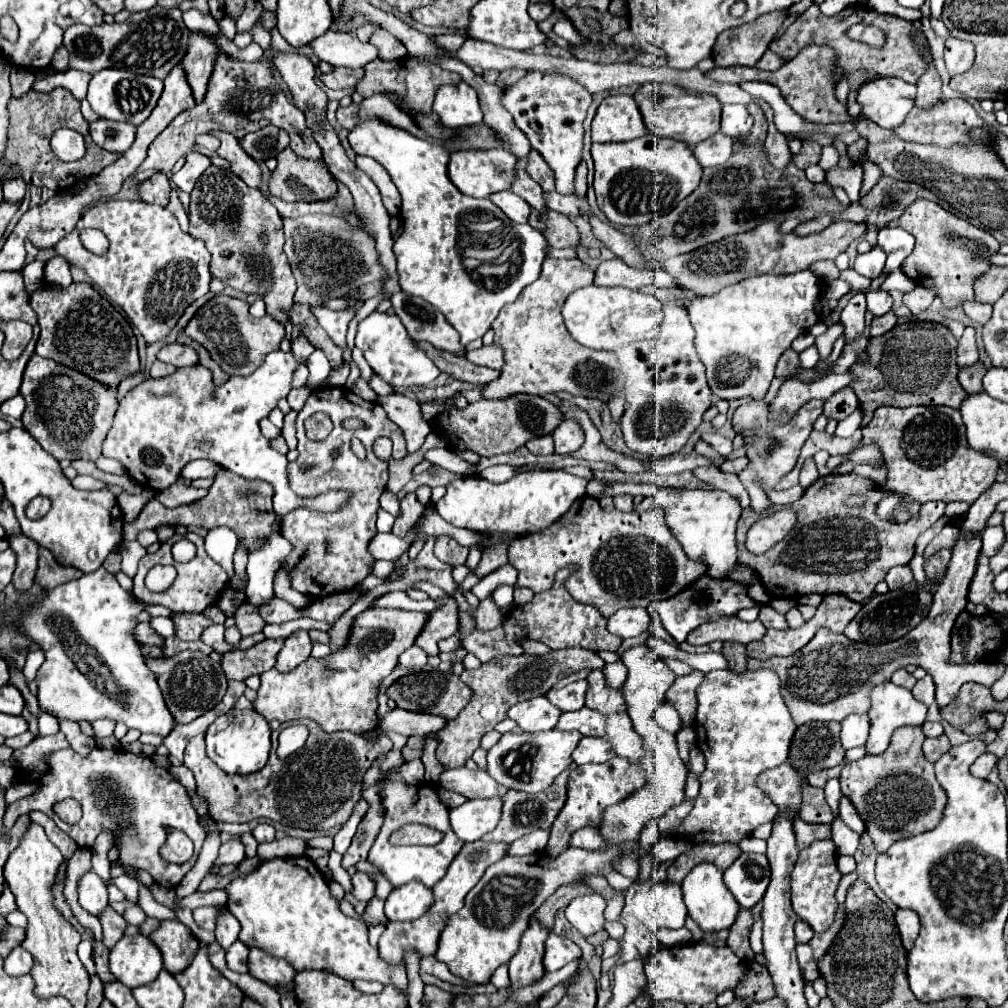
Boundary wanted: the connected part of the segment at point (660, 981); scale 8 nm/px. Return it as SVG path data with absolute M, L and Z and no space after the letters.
M686 944L678 948L662 948L656 954L648 956L644 962L648 986L646 992L656 1000L678 1000L684 1004L708 1004L728 988L736 988L738 980L746 970L746 962L728 948L716 948L710 944Z

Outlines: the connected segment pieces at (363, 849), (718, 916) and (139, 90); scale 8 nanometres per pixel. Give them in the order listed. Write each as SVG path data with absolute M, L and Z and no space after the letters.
M376 786L368 788L362 798L369 803L368 812L364 814L354 838L352 838L352 844L350 848L346 850L344 858L342 858L342 868L348 868L360 860L366 860L368 856L368 850L370 846L374 844L378 832L380 832L380 826L382 826L382 820L384 820L384 809L380 804L379 796L376 796Z
M698 864L698 868L694 868L690 872L690 876L686 876L686 880L682 882L682 894L684 894L684 904L688 908L688 916L704 932L728 930L738 918L740 906L734 900L734 896L730 894L730 890L724 886L722 872L718 868L712 868L712 864Z
M106 68L106 70L100 70L98 74L92 76L86 100L90 102L92 110L100 118L126 120L126 122L132 122L132 124L138 126L150 116L160 94L162 94L162 82L154 80L152 76L140 76L140 74L134 74L134 72L128 72L128 70Z

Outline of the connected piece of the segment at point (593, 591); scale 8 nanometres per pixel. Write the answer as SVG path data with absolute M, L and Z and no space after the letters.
M592 496L574 500L570 510L550 528L512 540L508 562L518 570L516 588L526 586L534 592L548 590L558 570L570 564L576 566L566 580L570 596L598 608L604 618L610 618L620 608L648 608L652 602L666 600L706 572L704 562L686 556L682 544L668 528L662 508L628 514L618 510L604 512Z

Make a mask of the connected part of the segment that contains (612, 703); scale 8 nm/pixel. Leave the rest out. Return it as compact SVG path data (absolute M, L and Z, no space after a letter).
M602 670L590 672L588 678L586 678L586 682L588 682L588 690L584 694L584 706L597 710L605 715L626 710L622 692L620 690L612 690L612 688L608 688L604 684Z

